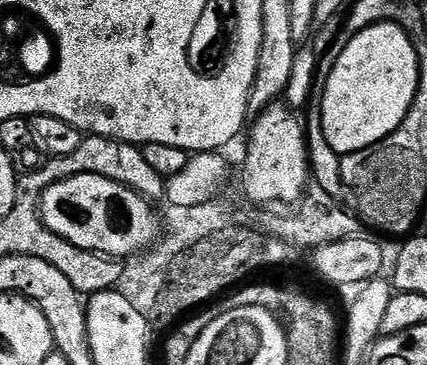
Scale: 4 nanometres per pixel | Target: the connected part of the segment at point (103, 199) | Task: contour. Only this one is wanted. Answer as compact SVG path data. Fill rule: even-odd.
M77 175L71 179L65 179L60 181L56 185L52 185L49 189L42 194L42 206L40 208L42 212L42 221L45 223L47 229L52 233L56 233L61 239L67 239L72 245L76 245L81 251L93 251L96 255L105 255L107 257L113 257L118 261L126 261L131 257L138 255L139 253L145 252L147 248L151 246L150 242L159 238L160 232L158 233L158 225L160 229L160 219L154 216L151 200L143 199L141 195L137 195L132 189L128 189L124 185L120 185L116 181L108 181L104 177L99 175Z

